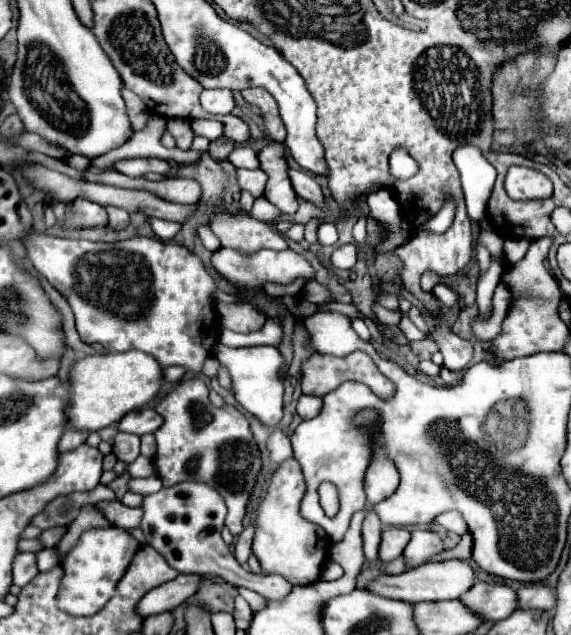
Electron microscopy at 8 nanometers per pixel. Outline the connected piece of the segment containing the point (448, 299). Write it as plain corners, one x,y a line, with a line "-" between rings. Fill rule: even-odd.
436,285
432,289
432,293
446,305
446,307
454,307
458,303
458,295
454,291
450,291
448,287
442,287
442,285

